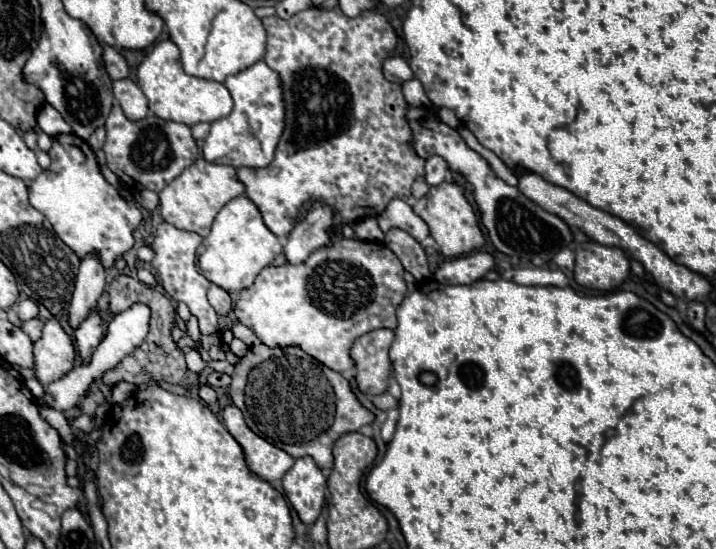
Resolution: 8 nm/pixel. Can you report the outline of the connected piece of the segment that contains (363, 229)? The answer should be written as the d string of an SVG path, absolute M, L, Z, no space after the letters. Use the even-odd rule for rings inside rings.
M362 219L352 225L344 225L340 229L344 237L356 237L360 241L384 241L384 233L380 231L376 219Z

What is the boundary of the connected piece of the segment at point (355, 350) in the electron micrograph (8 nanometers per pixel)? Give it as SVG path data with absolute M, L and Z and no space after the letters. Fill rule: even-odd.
M374 329L356 339L352 345L352 359L356 361L358 389L366 395L380 395L388 389L392 361L388 349L394 341L394 331Z

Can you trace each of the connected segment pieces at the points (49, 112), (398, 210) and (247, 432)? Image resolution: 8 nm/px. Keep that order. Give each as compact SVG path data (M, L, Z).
M48 103L38 111L38 127L40 127L44 133L52 135L52 137L62 135L62 133L72 133L70 125L62 119L62 115L60 115L56 109L52 109L52 105L48 105Z
M392 199L386 207L386 211L378 217L378 221L386 221L388 227L408 231L412 237L416 237L416 241L424 241L430 235L428 225L412 211L410 203L402 201L402 199Z
M228 405L222 411L222 417L224 417L224 425L230 431L230 435L242 445L248 467L258 477L262 477L264 481L276 481L276 479L282 479L284 473L294 465L294 459L286 451L258 437L244 423L244 417L236 405Z

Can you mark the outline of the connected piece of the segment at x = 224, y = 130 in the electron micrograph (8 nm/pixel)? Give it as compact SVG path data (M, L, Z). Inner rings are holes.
M264 61L254 63L224 81L234 99L234 109L228 117L212 123L212 129L202 145L202 155L208 163L240 167L268 167L274 159L280 133L284 131L284 103L280 97L280 79Z

